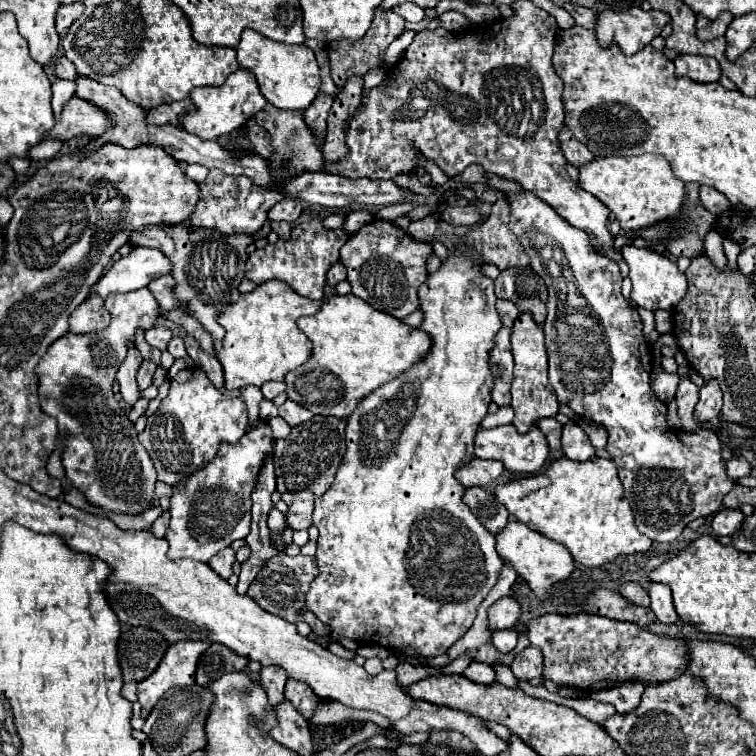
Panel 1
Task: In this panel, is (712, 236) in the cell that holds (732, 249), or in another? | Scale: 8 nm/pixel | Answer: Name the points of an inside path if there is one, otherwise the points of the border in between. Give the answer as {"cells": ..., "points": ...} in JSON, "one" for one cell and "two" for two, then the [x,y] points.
{"cells":"two","points":[[724,237],[723,248],[728,261],[728,266]]}

